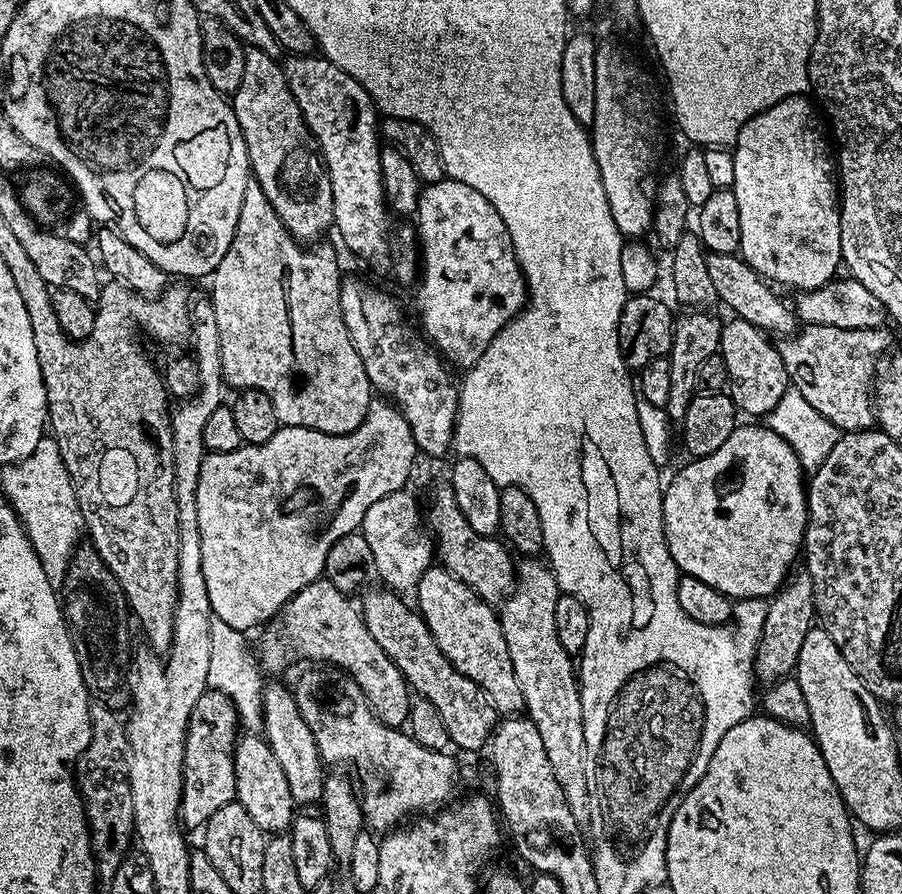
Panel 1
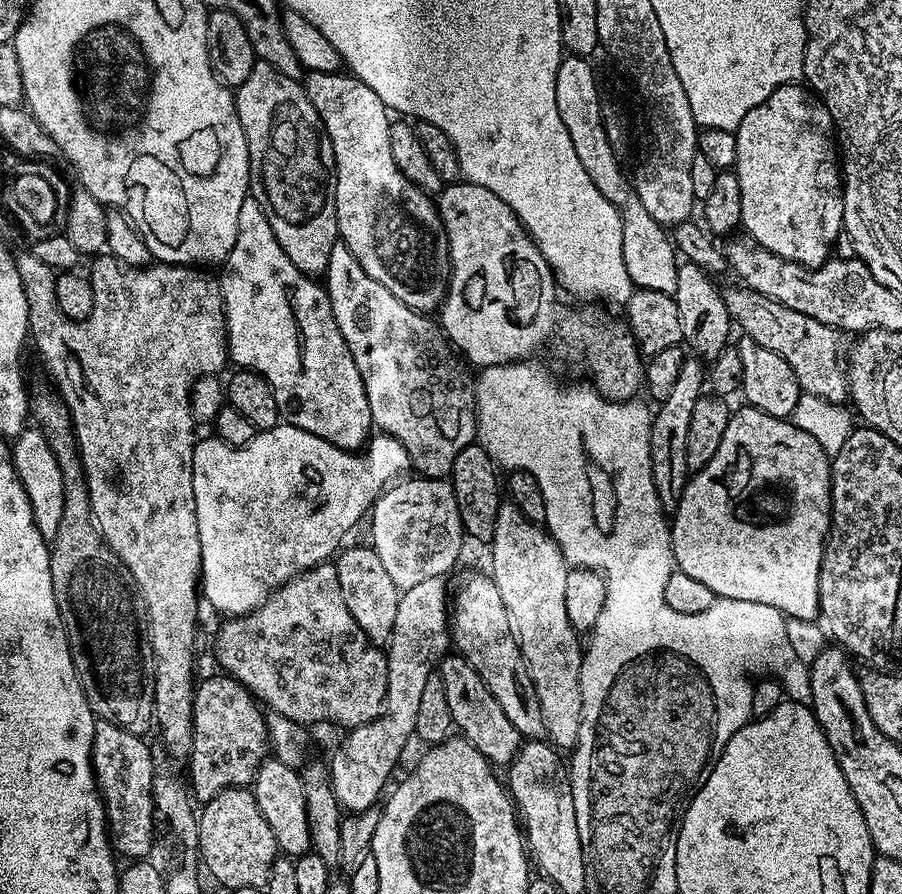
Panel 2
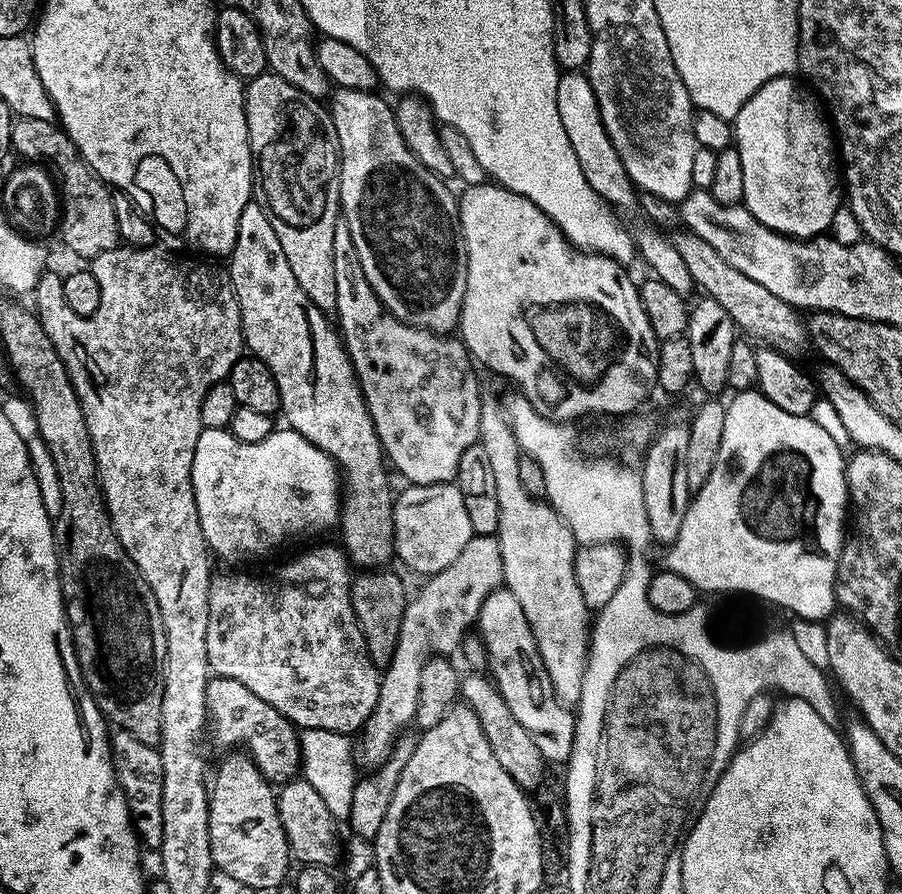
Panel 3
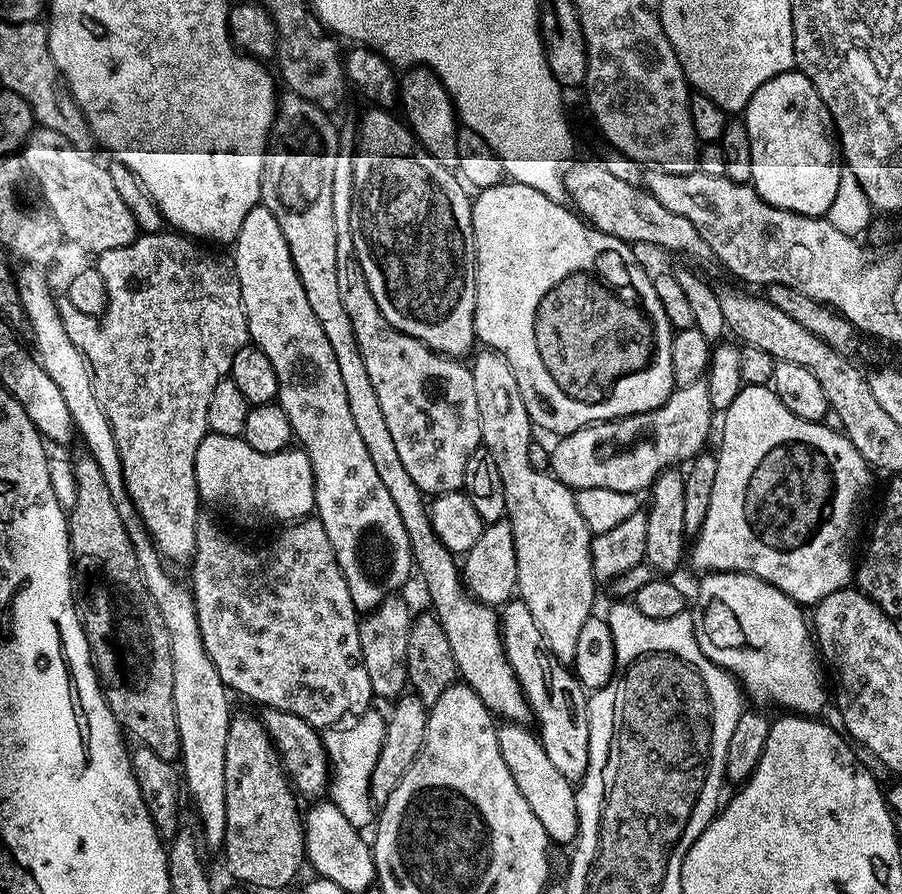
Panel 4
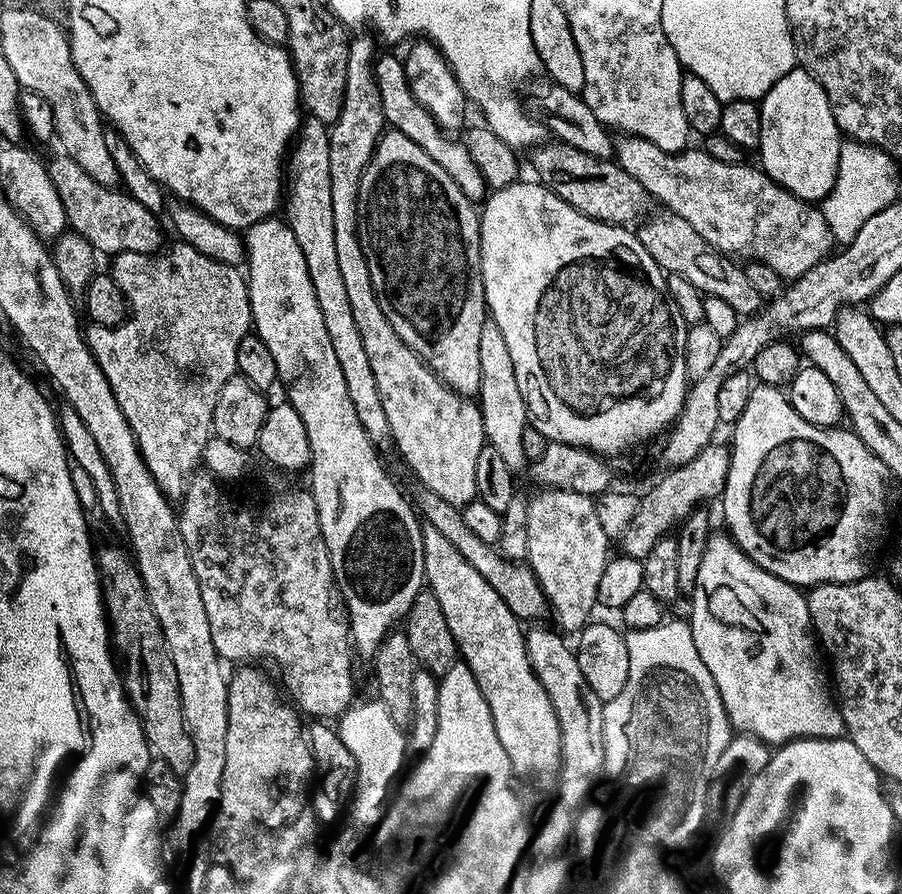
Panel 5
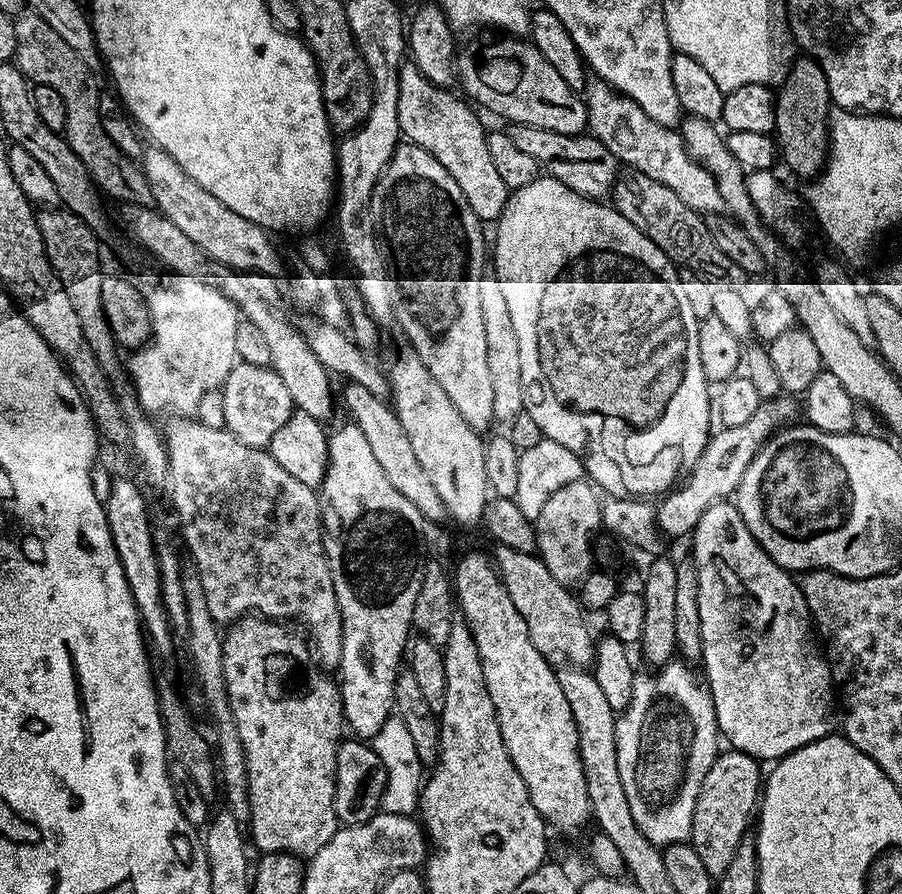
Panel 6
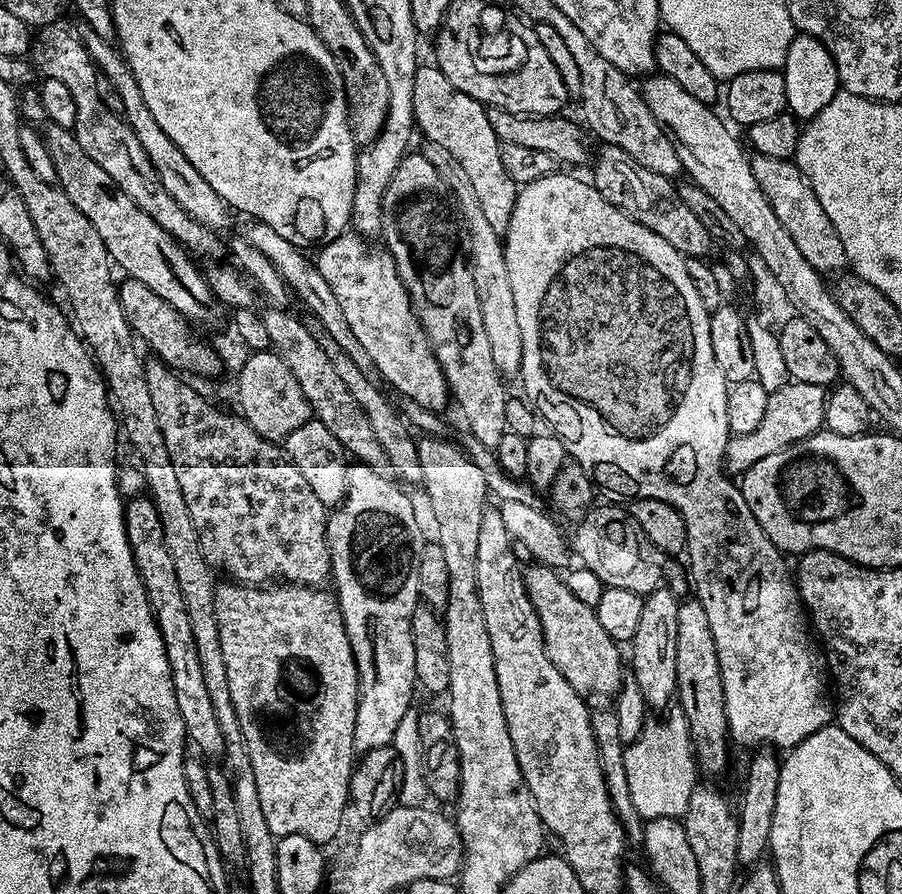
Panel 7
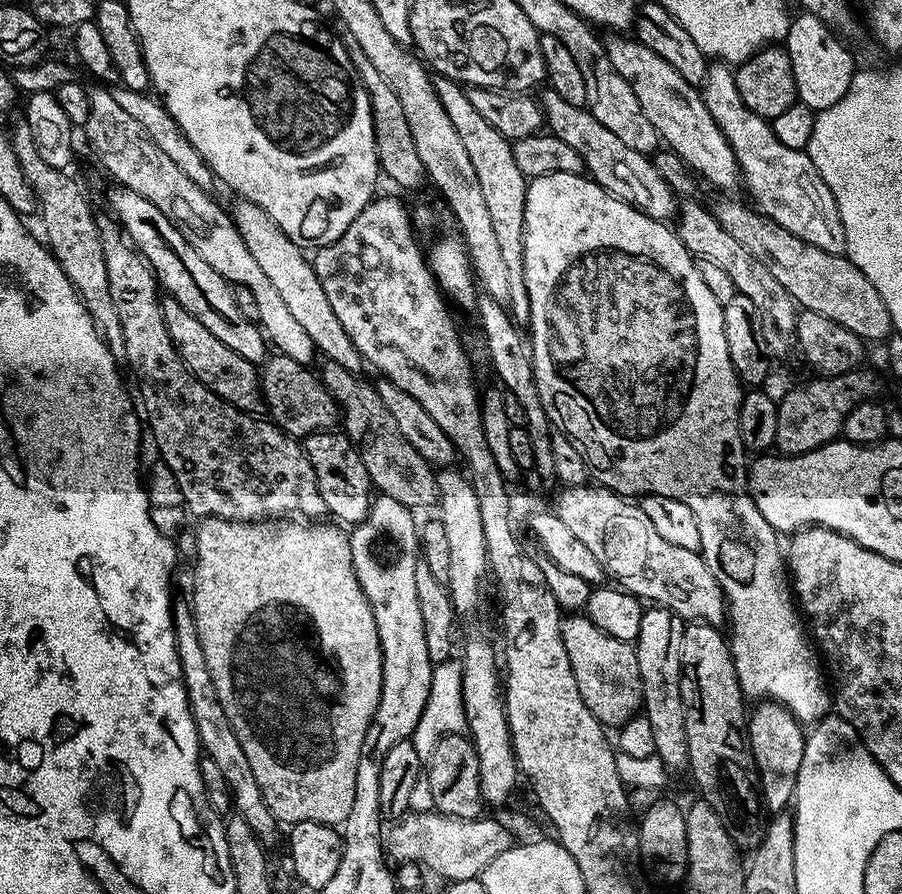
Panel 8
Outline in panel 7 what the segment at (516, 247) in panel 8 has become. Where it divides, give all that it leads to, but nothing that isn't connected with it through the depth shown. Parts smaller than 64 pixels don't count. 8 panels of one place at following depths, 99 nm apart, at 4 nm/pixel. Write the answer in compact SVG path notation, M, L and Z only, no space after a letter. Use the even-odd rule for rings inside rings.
M421 63L414 74L414 118L416 128L432 144L456 159L456 168L469 180L477 202L490 227L501 234L508 231L514 214L518 185L502 166L500 139L490 126L488 108L450 84L435 63Z

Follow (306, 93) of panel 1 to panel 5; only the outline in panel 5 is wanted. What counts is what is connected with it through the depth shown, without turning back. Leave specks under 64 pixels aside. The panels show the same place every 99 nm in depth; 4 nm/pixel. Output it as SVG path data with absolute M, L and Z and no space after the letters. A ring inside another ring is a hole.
M388 130L380 137L378 146L362 174L362 182L356 199L356 229L362 246L362 254L366 258L366 266L370 266L370 282L376 291L378 306L382 306L382 314L386 314L390 326L394 326L398 338L402 338L402 342L406 342L410 350L417 352L424 363L455 392L460 392L469 398L475 397L480 391L482 382L482 365L478 363L478 342L482 339L486 319L484 283L480 273L480 217L477 205L468 200L466 194L458 190L458 186L454 186L454 178L450 178L450 174L446 174L446 170L442 170L442 166L438 166L438 162L434 162L434 158L430 158L426 150L422 150L422 146L414 146L414 142L406 138L406 134Z

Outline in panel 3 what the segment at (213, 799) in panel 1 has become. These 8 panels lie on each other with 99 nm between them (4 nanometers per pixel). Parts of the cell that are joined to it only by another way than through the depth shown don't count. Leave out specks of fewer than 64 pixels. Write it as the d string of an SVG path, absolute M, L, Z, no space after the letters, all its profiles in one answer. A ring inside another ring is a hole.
M213 675L206 686L207 727L210 738L223 750L243 750L258 766L258 770L273 786L283 786L297 779L302 772L300 732L274 706L262 702L258 694L246 690L234 678Z

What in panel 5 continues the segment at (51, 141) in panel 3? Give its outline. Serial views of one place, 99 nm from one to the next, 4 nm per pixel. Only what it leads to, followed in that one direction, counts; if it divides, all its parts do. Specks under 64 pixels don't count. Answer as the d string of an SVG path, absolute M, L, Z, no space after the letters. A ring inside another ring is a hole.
M57 154L53 160L47 161L47 166L50 182L54 182L58 198L62 198L68 228L90 241L97 253L108 252L107 255L113 257L120 252L146 254L161 251L165 240L156 221L159 220L157 213L146 210L142 202L134 202L134 198L119 187L107 188L94 182L94 178L74 162L74 158Z

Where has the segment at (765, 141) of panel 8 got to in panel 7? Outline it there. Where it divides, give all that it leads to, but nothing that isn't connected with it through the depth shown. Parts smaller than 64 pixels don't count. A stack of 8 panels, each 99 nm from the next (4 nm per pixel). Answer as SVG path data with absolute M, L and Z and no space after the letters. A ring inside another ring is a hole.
M753 155L751 161L754 178L758 178L774 214L778 214L778 222L786 226L798 250L802 250L802 258L806 258L806 262L810 262L810 266L814 266L821 274L829 274L828 272L834 271L835 268L847 269L849 263L846 250L842 250L842 238L838 238L838 230L834 230L834 222L826 218L826 210L822 210L810 182L800 173L799 166L792 160L757 155Z

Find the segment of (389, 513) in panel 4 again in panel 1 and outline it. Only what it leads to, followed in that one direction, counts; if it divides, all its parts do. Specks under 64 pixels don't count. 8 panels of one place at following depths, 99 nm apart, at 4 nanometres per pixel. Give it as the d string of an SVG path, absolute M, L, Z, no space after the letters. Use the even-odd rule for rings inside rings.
M250 182L242 198L234 242L230 242L226 258L218 262L210 277L210 299L222 342L222 380L235 390L260 388L270 394L281 425L346 436L366 418L374 389L342 316L340 264L328 248L316 248L313 252L304 248L307 247L288 233L262 186Z

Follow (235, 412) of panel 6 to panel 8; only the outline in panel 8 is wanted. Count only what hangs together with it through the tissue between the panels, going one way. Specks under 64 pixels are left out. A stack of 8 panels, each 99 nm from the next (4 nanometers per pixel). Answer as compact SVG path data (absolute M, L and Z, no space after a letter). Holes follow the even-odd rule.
M272 354L265 359L260 372L260 390L264 394L267 415L272 423L280 427L287 436L303 438L311 436L314 432L326 432L337 427L342 413L336 399L328 393L328 387L319 375L312 373L313 369L307 364L294 362L294 358Z

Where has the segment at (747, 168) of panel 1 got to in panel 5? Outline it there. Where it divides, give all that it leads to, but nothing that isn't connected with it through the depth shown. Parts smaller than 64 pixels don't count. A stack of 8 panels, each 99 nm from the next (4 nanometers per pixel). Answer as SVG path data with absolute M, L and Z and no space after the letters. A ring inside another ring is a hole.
M794 67L759 101L762 134L759 167L778 186L809 202L823 202L836 185L842 133L830 110L826 90L805 68Z

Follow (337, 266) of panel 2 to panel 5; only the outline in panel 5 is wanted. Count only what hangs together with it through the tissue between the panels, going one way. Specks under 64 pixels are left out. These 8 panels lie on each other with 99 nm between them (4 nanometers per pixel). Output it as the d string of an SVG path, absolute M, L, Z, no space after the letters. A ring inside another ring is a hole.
M369 36L351 37L342 114L338 114L335 124L328 129L330 202L334 205L338 270L346 286L358 334L362 334L362 346L366 346L366 359L370 362L370 370L374 370L374 382L378 382L378 394L390 422L395 451L400 451L401 458L412 467L423 487L434 490L434 494L446 498L446 502L463 509L464 505L477 499L478 454L482 454L486 443L479 403L445 384L417 352L398 338L394 326L390 326L386 314L382 314L382 306L378 306L376 291L370 282L370 266L366 266L356 229L356 199L362 174L386 131L374 63L378 55L377 41Z

